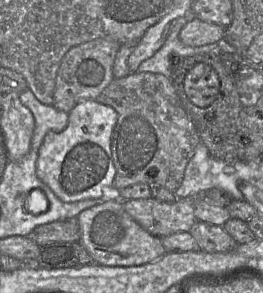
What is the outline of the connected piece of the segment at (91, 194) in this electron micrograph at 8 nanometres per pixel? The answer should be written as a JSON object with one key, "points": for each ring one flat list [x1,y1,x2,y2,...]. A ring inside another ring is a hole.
{"points":[[84,100,69,112,69,121,61,132,48,132,40,146,36,174,63,202,100,199,113,188,116,169,111,141,118,120,117,112,96,100]]}

